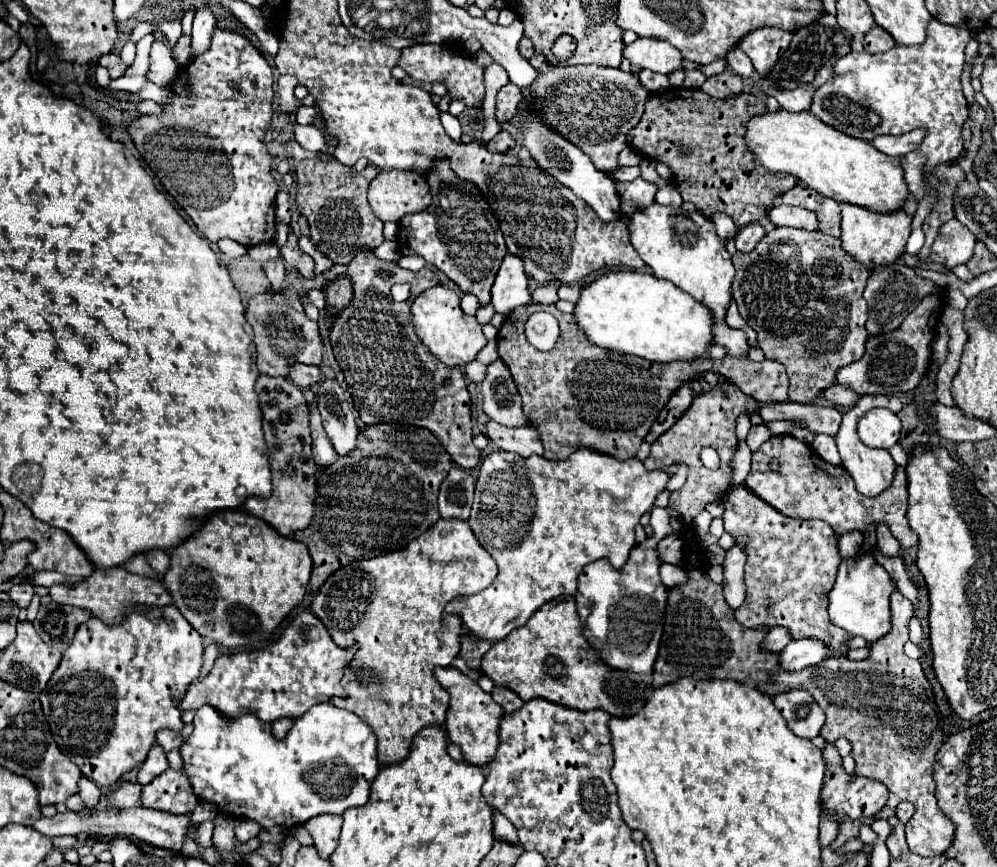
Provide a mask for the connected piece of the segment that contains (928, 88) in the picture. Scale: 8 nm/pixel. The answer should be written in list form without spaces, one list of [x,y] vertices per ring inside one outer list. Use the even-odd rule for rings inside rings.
[[[930,20],[928,24],[928,36],[924,44],[916,46],[894,46],[888,52],[882,54],[868,54],[868,52],[848,52],[846,56],[838,58],[834,64],[834,74],[832,80],[822,84],[812,98],[810,112],[820,118],[824,124],[854,136],[862,140],[874,140],[878,135],[902,135],[914,128],[926,128],[928,134],[924,142],[920,144],[920,152],[928,156],[924,174],[932,172],[934,166],[942,162],[954,162],[962,148],[962,124],[968,120],[968,104],[962,94],[962,84],[960,84],[960,74],[964,68],[964,48],[970,42],[970,30],[958,28],[958,26],[948,26],[936,20]]]

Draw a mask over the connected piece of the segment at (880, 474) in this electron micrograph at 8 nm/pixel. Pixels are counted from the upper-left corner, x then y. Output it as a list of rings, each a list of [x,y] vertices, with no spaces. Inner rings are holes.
[[[862,396],[858,400],[858,404],[844,414],[842,418],[842,424],[840,424],[840,432],[838,432],[838,438],[836,438],[836,446],[838,446],[838,452],[842,456],[842,466],[848,470],[848,474],[854,478],[856,482],[856,490],[862,494],[862,496],[868,496],[868,498],[874,498],[878,494],[882,494],[894,480],[894,472],[896,472],[896,464],[890,456],[888,450],[874,450],[874,448],[866,448],[860,440],[858,440],[858,434],[856,434],[856,422],[858,422],[858,416],[862,416],[862,412],[868,412],[872,408],[888,408],[890,412],[898,414],[902,410],[902,402],[898,398],[888,398],[888,396]]]

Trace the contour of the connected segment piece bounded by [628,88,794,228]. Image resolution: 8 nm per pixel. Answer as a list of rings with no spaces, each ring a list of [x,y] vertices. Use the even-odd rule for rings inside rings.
[[[672,88],[672,90],[676,90],[676,100],[668,100],[662,94],[650,96],[650,102],[646,102],[646,112],[640,124],[634,130],[630,130],[630,136],[628,136],[630,146],[642,156],[664,162],[674,172],[674,184],[680,190],[682,198],[686,202],[694,202],[704,216],[710,218],[714,212],[726,212],[734,218],[734,224],[738,228],[764,218],[768,210],[772,208],[772,202],[794,186],[794,176],[772,174],[770,170],[760,166],[754,160],[752,152],[740,142],[738,132],[744,132],[744,126],[748,124],[748,120],[754,118],[756,114],[766,112],[764,100],[754,94],[740,94],[738,98],[714,100],[702,90],[686,90],[686,88]],[[722,126],[728,126],[730,132],[724,134]]]

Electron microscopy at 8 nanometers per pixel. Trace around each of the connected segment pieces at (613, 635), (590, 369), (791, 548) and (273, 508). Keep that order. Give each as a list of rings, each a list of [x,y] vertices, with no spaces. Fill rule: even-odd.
[[[653,508],[650,518],[653,534],[642,544],[634,546],[630,560],[622,570],[610,568],[606,560],[588,564],[580,576],[580,588],[576,594],[576,608],[584,622],[584,634],[590,644],[600,652],[606,666],[650,674],[658,656],[660,638],[664,630],[664,612],[668,600],[668,588],[660,580],[662,558],[658,554],[658,542],[672,532],[670,516],[664,508]]]
[[[528,304],[522,308],[516,308],[510,312],[498,332],[498,352],[500,358],[506,362],[506,366],[512,372],[512,378],[516,382],[516,388],[522,396],[524,402],[524,412],[530,420],[532,426],[538,428],[538,434],[542,436],[544,442],[544,456],[548,460],[566,460],[572,452],[578,448],[590,448],[594,452],[602,452],[608,456],[614,456],[616,460],[628,460],[632,458],[648,430],[652,428],[654,420],[658,418],[660,410],[666,406],[670,396],[682,386],[692,380],[698,380],[700,374],[704,372],[714,372],[724,376],[730,384],[738,386],[740,392],[746,396],[758,400],[758,402],[788,402],[788,376],[784,368],[778,362],[764,360],[764,362],[752,362],[752,360],[742,360],[742,358],[732,358],[724,356],[722,360],[696,360],[696,362],[678,362],[678,364],[658,364],[658,362],[648,362],[638,356],[626,356],[620,352],[608,352],[596,344],[592,344],[586,334],[578,328],[576,318],[572,314],[562,314],[556,306],[542,306],[542,304]],[[548,310],[550,314],[556,316],[560,322],[560,338],[556,346],[548,352],[540,352],[534,346],[528,344],[524,336],[524,324],[530,318],[530,314]]]
[[[734,486],[726,494],[724,502],[724,530],[734,536],[734,542],[744,548],[746,552],[746,600],[744,604],[734,612],[736,620],[744,628],[776,628],[784,626],[792,640],[798,638],[814,638],[824,642],[830,648],[830,656],[846,656],[848,652],[848,640],[850,634],[842,632],[842,628],[834,626],[828,618],[828,592],[834,586],[836,568],[840,564],[840,552],[838,552],[838,536],[834,530],[820,520],[794,520],[788,516],[782,516],[780,512],[774,512],[770,504],[764,504],[758,500],[752,492],[746,492],[746,486]]]
[[[262,374],[256,382],[256,392],[260,396],[260,406],[264,412],[264,434],[270,450],[274,492],[270,498],[248,498],[242,510],[268,522],[280,536],[290,538],[294,532],[306,530],[310,526],[314,516],[314,502],[318,496],[316,462],[312,456],[310,438],[310,412],[302,390],[290,384],[290,380]]]

